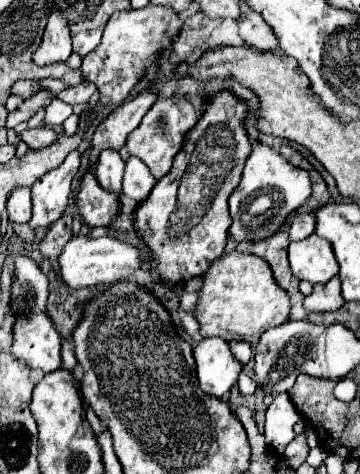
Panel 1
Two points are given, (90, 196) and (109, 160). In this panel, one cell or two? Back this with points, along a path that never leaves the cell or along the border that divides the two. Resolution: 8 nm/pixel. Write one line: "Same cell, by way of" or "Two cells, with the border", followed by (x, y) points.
Two cells, with the border (93, 170), (95, 177), (99, 182), (99, 185), (103, 187), (104, 190), (110, 191), (111, 193), (116, 193), (119, 196)

